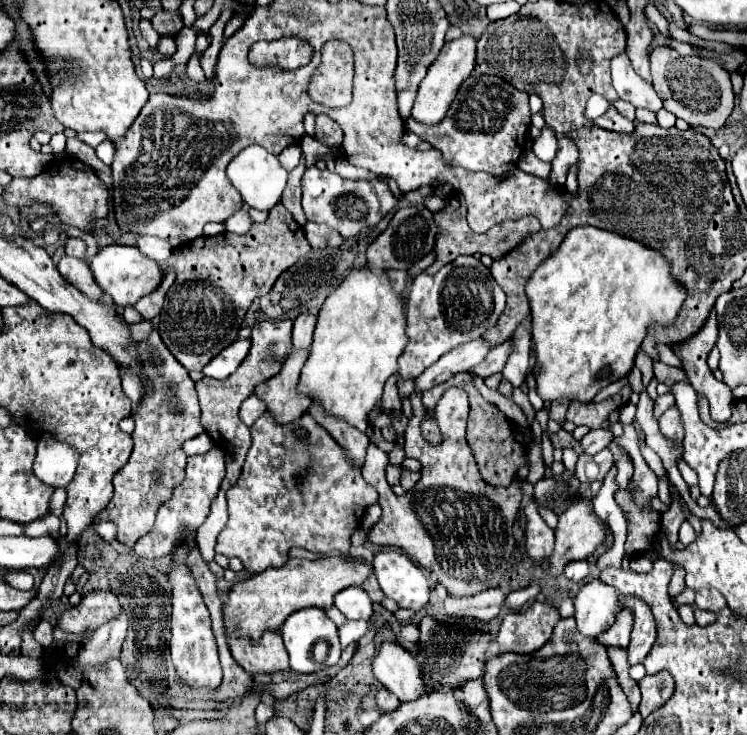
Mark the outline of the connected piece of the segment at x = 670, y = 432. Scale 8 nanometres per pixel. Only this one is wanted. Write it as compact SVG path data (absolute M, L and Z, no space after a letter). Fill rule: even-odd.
M673 405L669 407L661 419L659 419L659 429L661 433L665 433L667 437L671 437L673 441L683 441L683 421L681 421L681 413L679 409Z

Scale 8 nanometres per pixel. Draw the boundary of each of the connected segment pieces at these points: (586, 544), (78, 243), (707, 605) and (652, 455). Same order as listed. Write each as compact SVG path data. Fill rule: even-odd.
M577 501L577 507L559 515L555 529L555 547L549 555L549 573L561 575L571 561L587 559L605 537L605 523L593 513L585 501Z
M71 237L71 239L65 243L65 249L63 249L63 251L65 251L65 255L69 255L69 257L79 257L79 259L81 259L81 257L85 255L85 243L83 243L81 239L73 239L73 237Z
M716 589L696 591L695 603L699 609L713 611L716 615L727 606L725 598Z
M645 442L641 444L640 451L646 463L655 472L657 477L663 477L665 473L665 468L663 467L661 458Z

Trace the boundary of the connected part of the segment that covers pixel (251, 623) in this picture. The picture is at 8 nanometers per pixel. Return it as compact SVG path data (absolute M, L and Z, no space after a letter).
M333 555L327 559L289 559L287 565L279 569L267 569L249 579L237 581L225 595L221 605L223 609L223 627L225 633L237 633L237 637L259 639L265 631L277 631L291 613L303 607L319 607L327 609L333 605L335 593L345 587L361 585L371 573L369 565L353 561L351 555Z

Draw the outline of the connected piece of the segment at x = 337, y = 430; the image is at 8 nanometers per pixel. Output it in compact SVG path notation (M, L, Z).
M313 405L309 409L309 413L317 419L319 425L323 425L329 435L337 441L337 445L341 449L345 449L345 455L347 459L355 465L355 467L363 467L365 463L365 453L367 453L367 447L369 447L369 437L361 431L357 431L355 427L339 421L339 419L333 419L333 417L327 417L323 413L323 409L319 409L319 405Z

